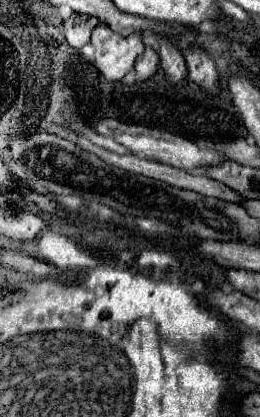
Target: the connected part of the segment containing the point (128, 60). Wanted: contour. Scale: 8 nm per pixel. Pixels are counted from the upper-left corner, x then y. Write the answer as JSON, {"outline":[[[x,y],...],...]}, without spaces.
{"outline":[[[97,25],[93,29],[91,43],[95,47],[95,65],[111,83],[121,81],[133,69],[135,59],[145,49],[139,33],[121,37],[107,25]]]}

